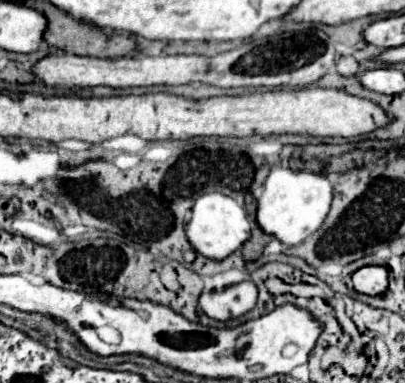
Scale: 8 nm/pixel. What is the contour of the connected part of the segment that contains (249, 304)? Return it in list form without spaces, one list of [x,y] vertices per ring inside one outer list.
[[[242,281],[242,283],[226,287],[220,293],[218,291],[202,293],[200,307],[210,319],[228,321],[254,309],[256,295],[258,295],[256,285],[252,281]]]

